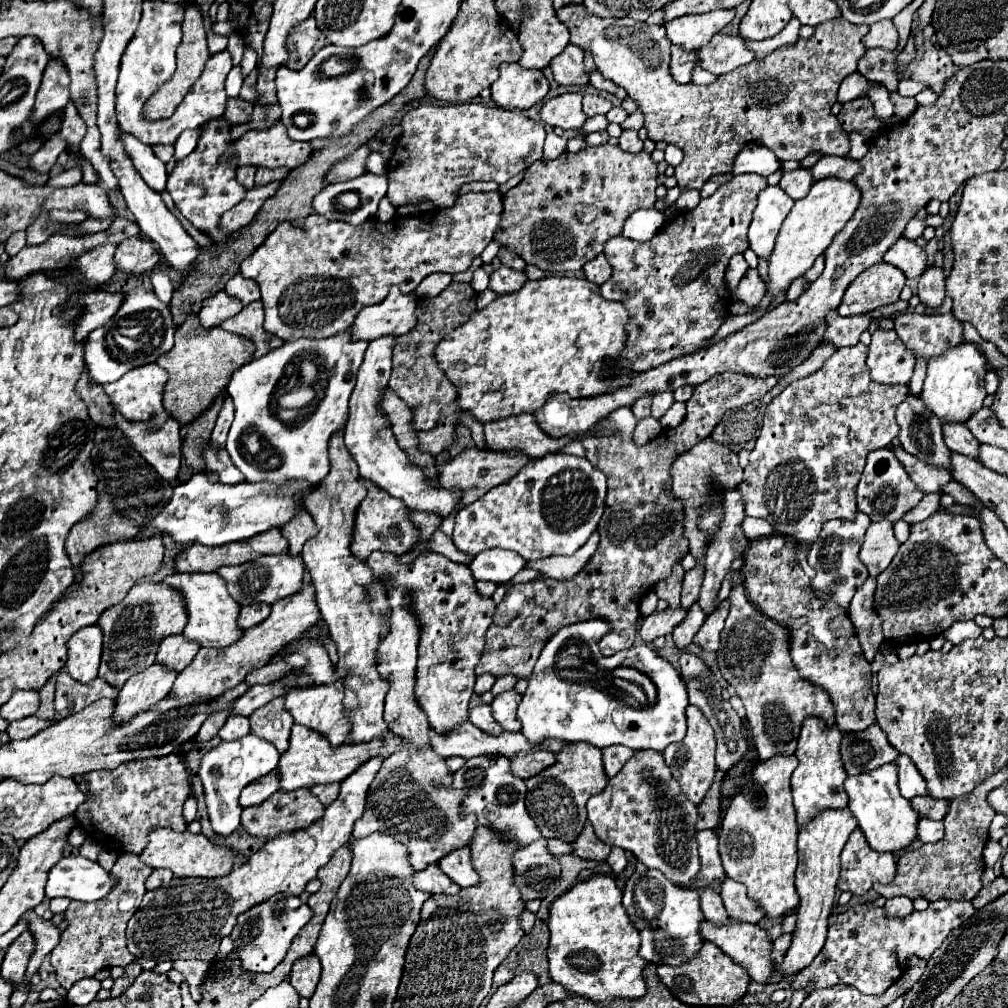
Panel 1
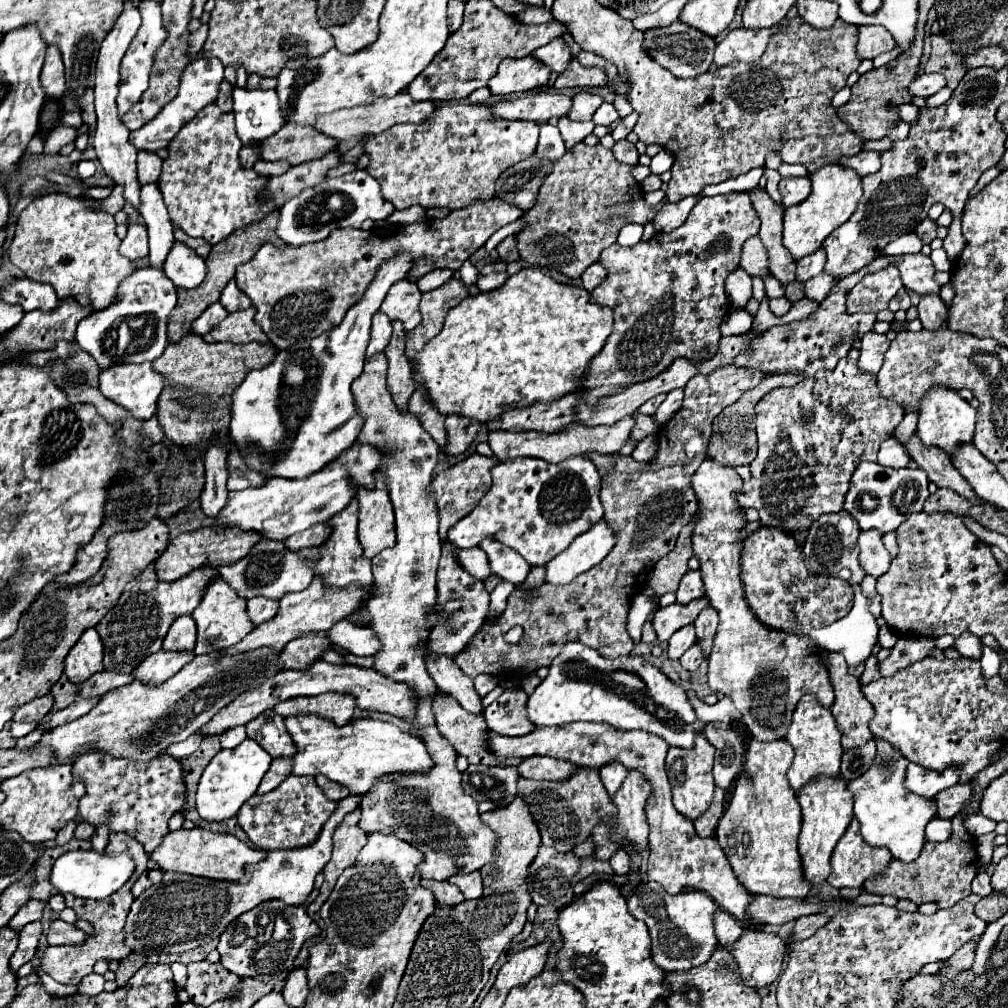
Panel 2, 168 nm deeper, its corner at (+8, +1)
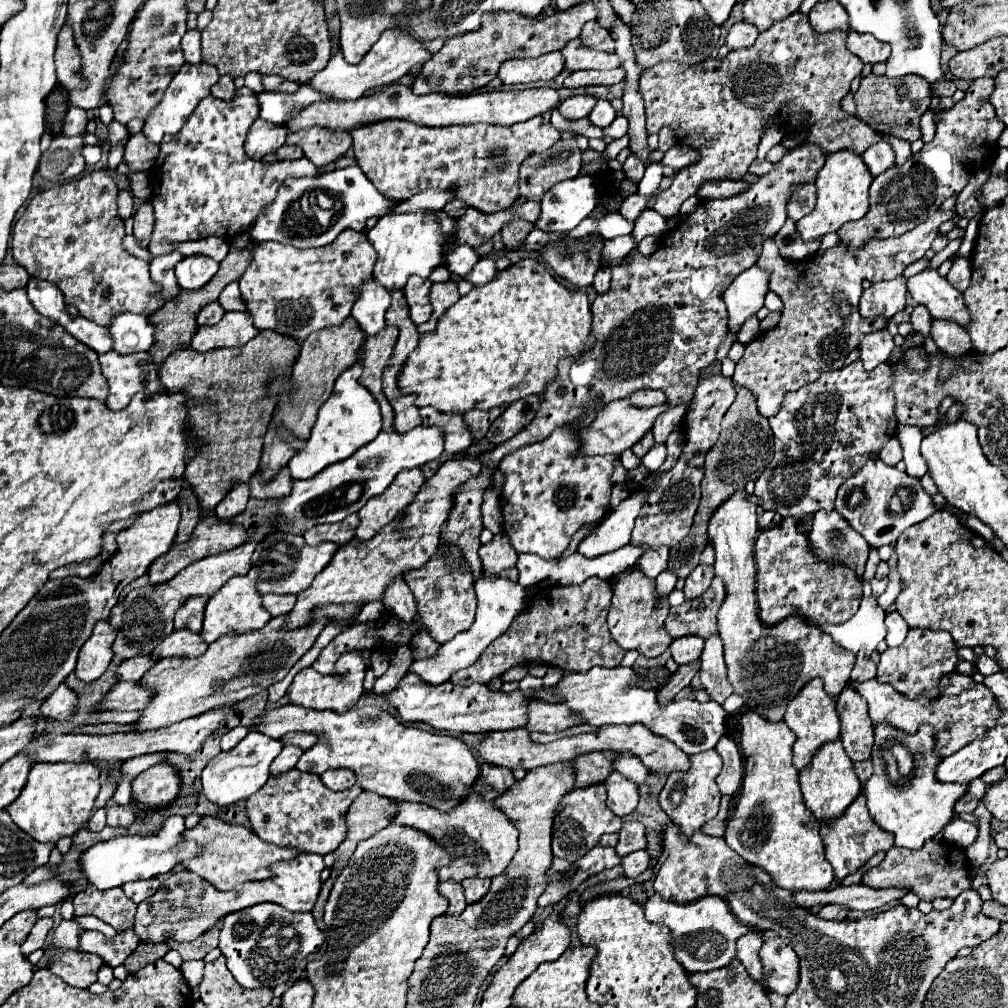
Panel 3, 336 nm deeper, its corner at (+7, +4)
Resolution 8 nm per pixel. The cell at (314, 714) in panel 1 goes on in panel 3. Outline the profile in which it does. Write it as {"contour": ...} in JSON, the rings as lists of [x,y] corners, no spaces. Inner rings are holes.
{"contour":[[[347,652],[335,662],[335,670],[331,674],[319,674],[313,668],[301,670],[291,686],[287,688],[287,698],[291,704],[299,704],[305,708],[315,708],[315,710],[333,710],[337,714],[349,712],[359,696],[363,694],[363,678],[365,678],[365,660],[359,652]]]}

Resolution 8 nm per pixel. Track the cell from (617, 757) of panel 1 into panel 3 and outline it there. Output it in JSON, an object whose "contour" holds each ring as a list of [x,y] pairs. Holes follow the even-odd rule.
{"contour":[[[611,772],[605,780],[607,786],[607,806],[617,814],[631,814],[639,802],[639,790],[633,782],[629,782],[619,772]]]}

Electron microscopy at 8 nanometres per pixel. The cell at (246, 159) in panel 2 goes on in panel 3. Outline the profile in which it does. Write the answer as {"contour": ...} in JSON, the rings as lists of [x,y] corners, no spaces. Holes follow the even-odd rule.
{"contour":[[[255,120],[253,126],[247,132],[247,140],[245,140],[245,152],[249,158],[253,160],[261,160],[265,154],[275,152],[277,148],[281,148],[285,144],[285,136],[287,136],[287,128],[285,126],[277,126],[271,122],[263,122],[263,120]]]}

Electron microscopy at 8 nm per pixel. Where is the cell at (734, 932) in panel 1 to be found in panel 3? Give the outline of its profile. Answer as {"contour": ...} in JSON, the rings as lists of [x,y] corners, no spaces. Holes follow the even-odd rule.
{"contour":[[[765,938],[759,960],[763,964],[763,982],[777,994],[791,994],[799,980],[799,960],[787,938]]]}

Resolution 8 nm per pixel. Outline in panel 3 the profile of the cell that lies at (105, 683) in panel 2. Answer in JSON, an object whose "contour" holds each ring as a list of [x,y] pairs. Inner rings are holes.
{"contour":[[[135,656],[135,658],[129,658],[129,660],[123,660],[117,668],[117,680],[119,682],[125,682],[125,680],[141,680],[141,676],[155,664],[155,660],[151,656]]]}

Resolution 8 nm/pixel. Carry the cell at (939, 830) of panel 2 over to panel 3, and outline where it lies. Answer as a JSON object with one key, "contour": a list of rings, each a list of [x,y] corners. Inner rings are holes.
{"contour":[[[955,816],[953,820],[949,820],[949,824],[945,824],[941,834],[943,834],[943,840],[949,842],[951,846],[967,848],[977,838],[977,826],[973,826],[969,822],[965,822],[963,818]]]}

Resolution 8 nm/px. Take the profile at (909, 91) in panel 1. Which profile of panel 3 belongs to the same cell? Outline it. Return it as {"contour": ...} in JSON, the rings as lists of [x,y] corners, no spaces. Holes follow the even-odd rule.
{"contour":[[[941,80],[941,84],[931,84],[931,92],[937,96],[953,96],[955,82],[953,80]]]}

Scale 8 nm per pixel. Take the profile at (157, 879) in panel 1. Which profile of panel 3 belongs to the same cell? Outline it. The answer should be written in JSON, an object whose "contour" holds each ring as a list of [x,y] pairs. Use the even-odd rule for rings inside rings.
{"contour":[[[153,878],[153,880],[137,880],[133,884],[123,884],[123,890],[125,890],[127,898],[131,898],[135,904],[139,904],[139,902],[147,900],[149,896],[153,896],[159,886],[161,886],[161,880]]]}

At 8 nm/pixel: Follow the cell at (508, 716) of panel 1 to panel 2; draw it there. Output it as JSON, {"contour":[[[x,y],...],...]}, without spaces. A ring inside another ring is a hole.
{"contour":[[[520,687],[506,689],[492,705],[484,709],[484,717],[488,727],[506,737],[520,737],[528,735],[536,729],[536,725],[528,719],[526,713],[528,695]]]}

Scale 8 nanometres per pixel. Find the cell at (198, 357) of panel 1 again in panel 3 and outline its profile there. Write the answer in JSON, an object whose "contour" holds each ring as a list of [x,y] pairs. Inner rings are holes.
{"contour":[[[261,330],[251,342],[243,348],[215,348],[209,352],[197,352],[193,348],[185,348],[167,356],[167,360],[159,366],[159,378],[169,394],[183,394],[187,398],[187,436],[197,446],[197,454],[187,458],[185,480],[193,486],[201,506],[205,510],[213,510],[227,490],[235,482],[247,482],[253,472],[259,468],[263,436],[269,428],[271,414],[275,412],[275,402],[265,394],[265,382],[271,376],[271,370],[289,370],[291,364],[299,356],[299,344],[289,336],[281,336],[273,330]]]}

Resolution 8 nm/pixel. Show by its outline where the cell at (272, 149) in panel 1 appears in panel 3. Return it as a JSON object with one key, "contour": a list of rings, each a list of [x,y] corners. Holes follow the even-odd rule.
{"contour":[[[319,126],[303,128],[287,134],[287,144],[299,146],[315,166],[325,166],[337,158],[341,158],[351,146],[351,134],[345,130],[325,130]]]}

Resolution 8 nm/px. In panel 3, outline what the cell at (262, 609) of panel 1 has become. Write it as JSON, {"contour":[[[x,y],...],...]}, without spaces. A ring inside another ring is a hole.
{"contour":[[[265,594],[261,600],[263,600],[263,606],[271,612],[271,616],[281,616],[289,612],[295,604],[293,594]]]}

